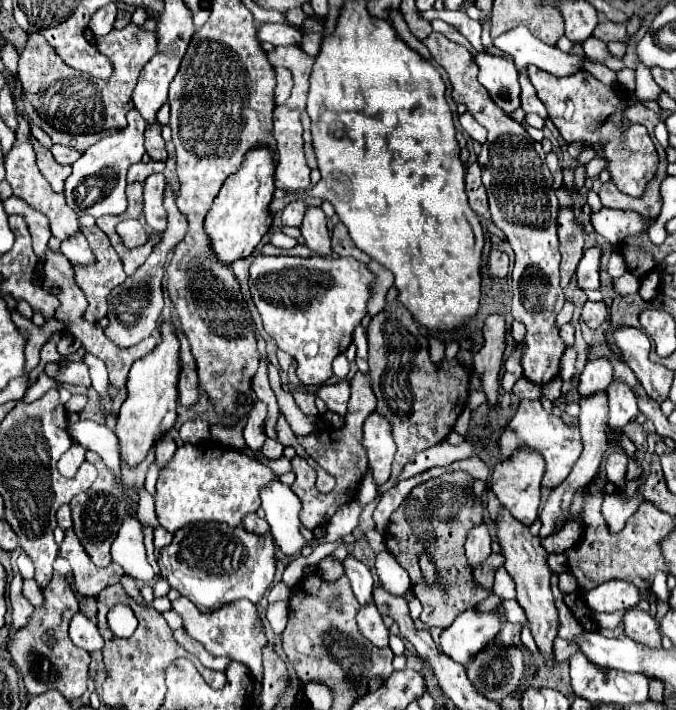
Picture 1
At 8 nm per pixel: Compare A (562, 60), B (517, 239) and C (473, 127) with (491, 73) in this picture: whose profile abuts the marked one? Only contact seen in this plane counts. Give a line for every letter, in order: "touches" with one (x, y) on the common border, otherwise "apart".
A: touches (513, 61)
B: touches (486, 88)
C: apart

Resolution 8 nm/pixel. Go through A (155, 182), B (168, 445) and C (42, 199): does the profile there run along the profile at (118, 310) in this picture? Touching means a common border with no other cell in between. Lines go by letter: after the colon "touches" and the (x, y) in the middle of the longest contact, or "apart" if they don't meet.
A: touches (165, 209)
B: apart
C: apart

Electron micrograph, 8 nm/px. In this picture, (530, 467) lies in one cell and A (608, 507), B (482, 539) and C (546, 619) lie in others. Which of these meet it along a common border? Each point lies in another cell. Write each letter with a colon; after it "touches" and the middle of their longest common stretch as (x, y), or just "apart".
A: apart
B: apart
C: touches (513, 516)

